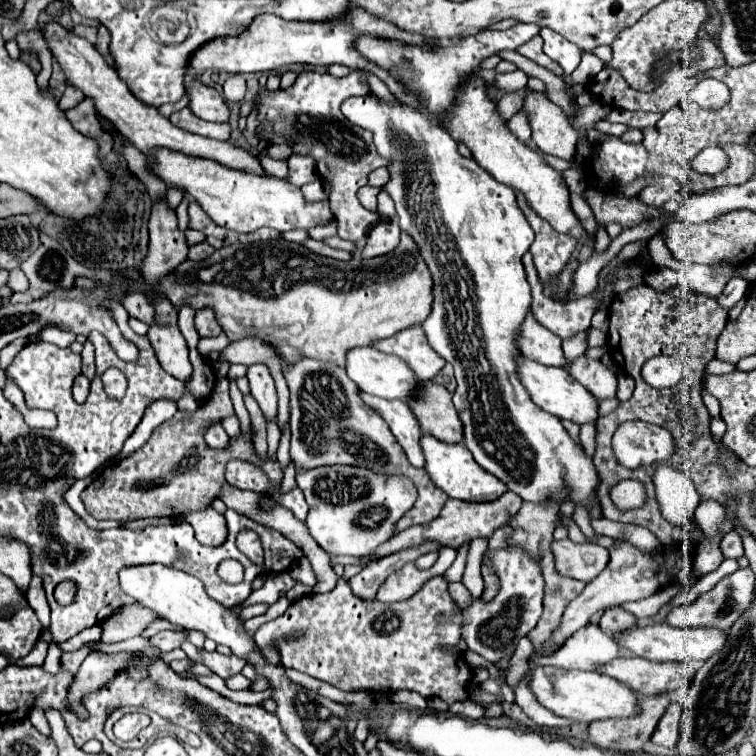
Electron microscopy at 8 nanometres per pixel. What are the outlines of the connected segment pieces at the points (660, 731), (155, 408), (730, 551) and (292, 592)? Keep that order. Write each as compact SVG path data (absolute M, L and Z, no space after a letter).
M670 703L650 741L656 745L664 745L668 749L674 749L678 743L678 737L680 737L680 717L682 717L680 705Z
M158 399L158 401L150 403L148 409L144 411L142 421L140 421L138 427L134 429L134 433L126 439L126 443L124 443L124 447L122 447L122 451L120 451L118 457L120 457L120 459L122 459L122 457L128 457L128 455L132 455L136 449L140 449L140 447L150 439L152 431L154 431L160 423L168 421L168 419L172 417L172 413L176 413L176 411L178 411L178 409L176 409L176 401L172 401L172 399Z
M730 531L722 543L720 543L720 549L724 553L724 557L742 557L744 555L744 549L742 549L742 539L736 531Z
M296 581L296 585L292 587L287 593L286 596L290 600L297 600L302 599L303 596L311 594L312 593L312 587L308 585L304 585L304 583L300 581Z

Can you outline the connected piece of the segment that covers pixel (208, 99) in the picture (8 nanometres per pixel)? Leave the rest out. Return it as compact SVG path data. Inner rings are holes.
M188 71L186 73L186 91L190 95L190 109L204 121L216 121L216 123L228 123L230 109L226 107L226 101L216 89L210 89L200 83L200 79Z

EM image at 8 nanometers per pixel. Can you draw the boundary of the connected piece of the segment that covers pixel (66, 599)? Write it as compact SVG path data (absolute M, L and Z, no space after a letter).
M60 583L58 587L56 587L56 591L54 591L54 597L56 597L56 601L58 603L62 603L62 605L68 605L68 603L72 603L72 599L74 599L74 585L72 583Z

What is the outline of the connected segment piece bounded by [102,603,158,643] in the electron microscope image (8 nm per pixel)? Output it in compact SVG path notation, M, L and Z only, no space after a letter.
M138 603L128 605L122 609L120 615L112 617L108 623L102 623L102 627L104 627L102 643L116 643L116 641L124 641L134 635L140 635L156 619L158 617L146 607L142 607Z

